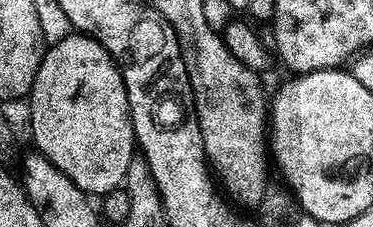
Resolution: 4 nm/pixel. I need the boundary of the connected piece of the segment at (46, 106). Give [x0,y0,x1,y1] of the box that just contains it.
[29,34,137,198]

